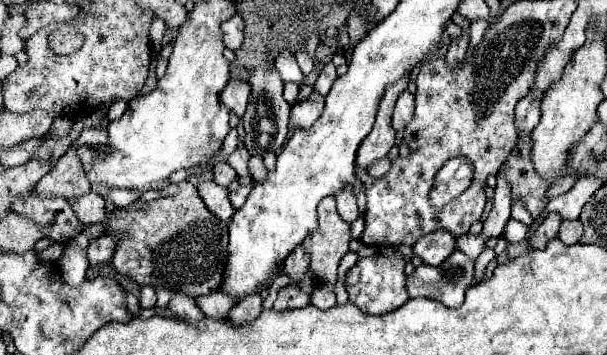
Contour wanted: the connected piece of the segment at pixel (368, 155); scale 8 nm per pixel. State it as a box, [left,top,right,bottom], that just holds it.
[357,75,409,169]

